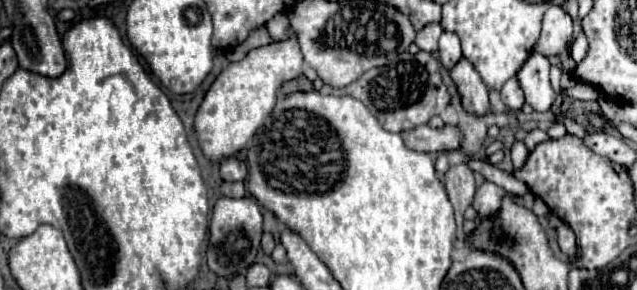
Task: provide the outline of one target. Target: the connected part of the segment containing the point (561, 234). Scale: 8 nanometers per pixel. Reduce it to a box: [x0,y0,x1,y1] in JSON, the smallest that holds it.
[557,223,575,255]

